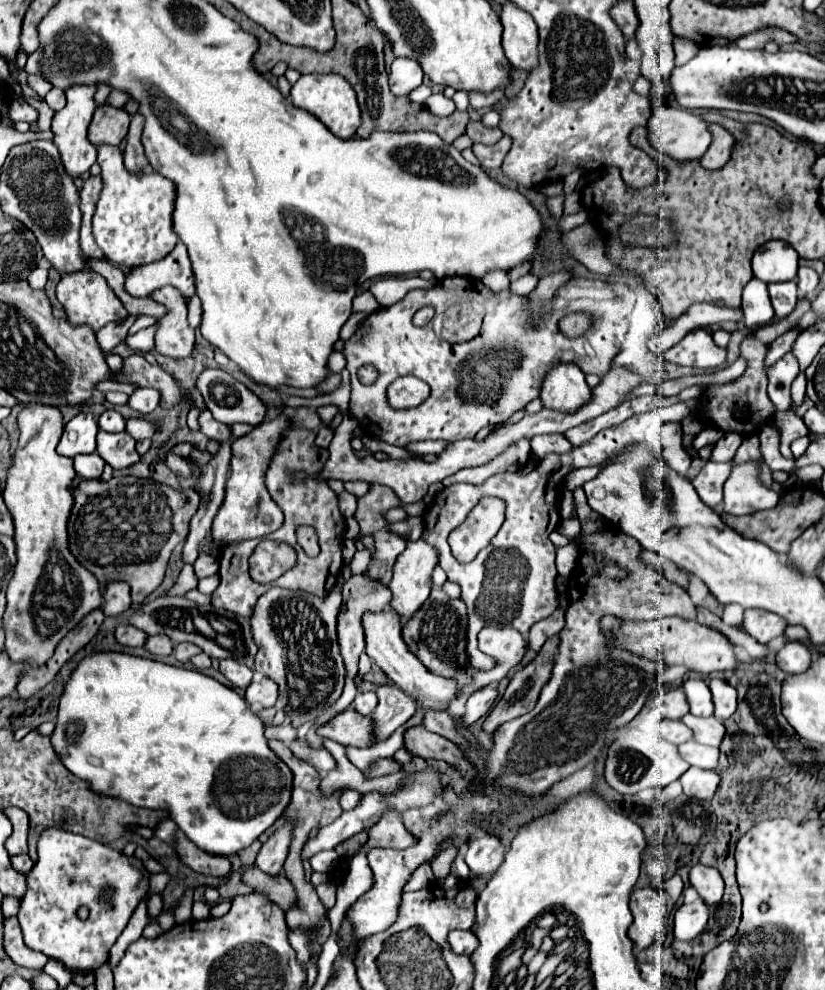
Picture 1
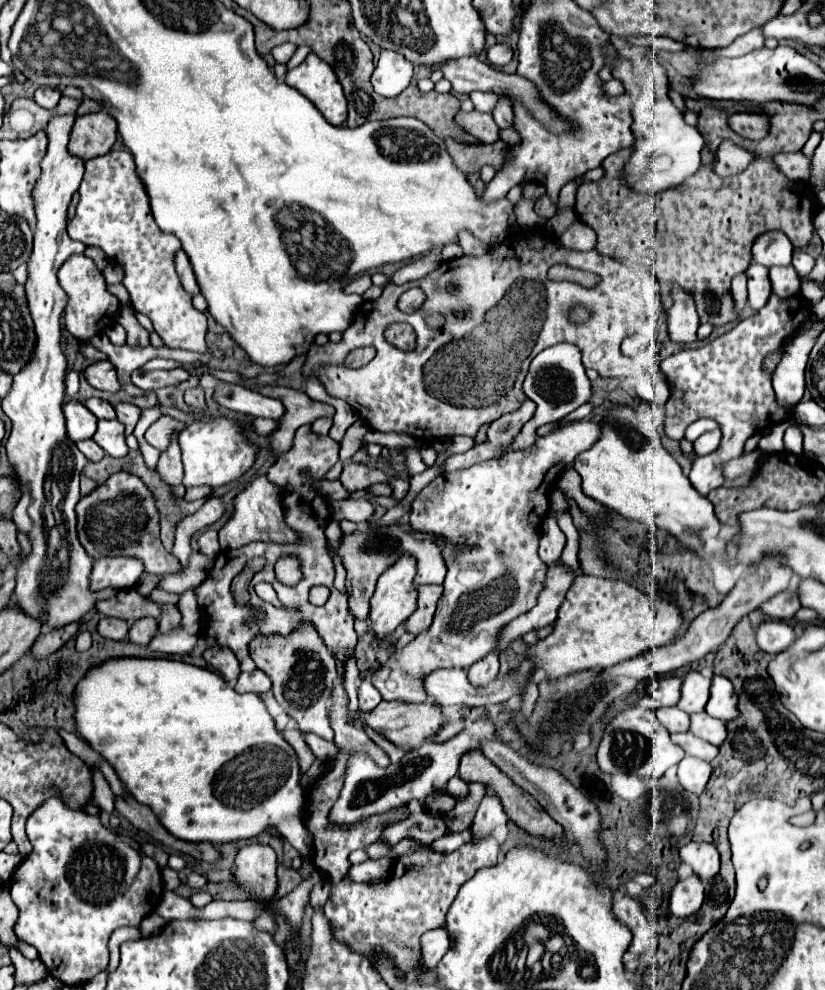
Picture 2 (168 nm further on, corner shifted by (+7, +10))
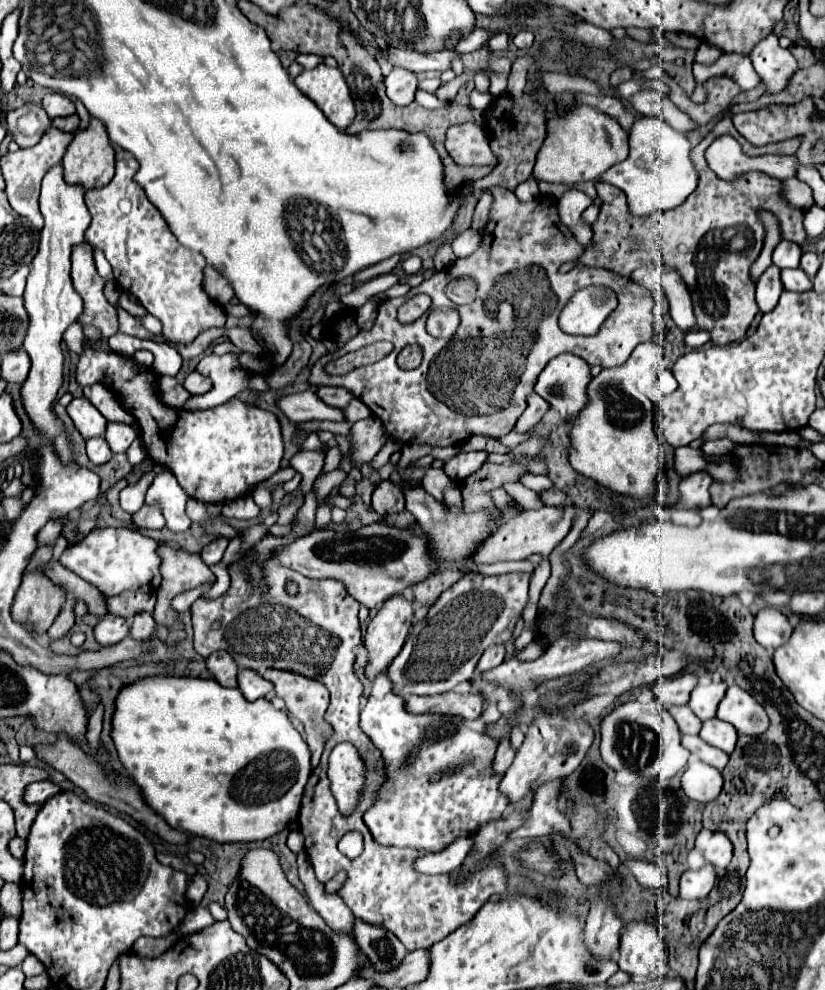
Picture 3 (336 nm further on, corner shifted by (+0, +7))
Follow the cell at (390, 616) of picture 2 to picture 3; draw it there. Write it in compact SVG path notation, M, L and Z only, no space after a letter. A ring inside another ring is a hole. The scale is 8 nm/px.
M393 595L391 599L387 599L383 603L383 607L379 609L379 613L371 619L369 627L367 627L367 633L365 633L365 647L367 647L367 665L365 665L365 677L369 681L373 681L379 673L387 671L389 663L399 655L403 643L405 643L405 637L409 633L409 627L411 627L411 621L413 621L413 603L409 599L405 599L403 595Z

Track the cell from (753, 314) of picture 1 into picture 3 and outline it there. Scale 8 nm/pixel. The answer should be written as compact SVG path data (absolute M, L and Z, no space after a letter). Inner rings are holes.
M771 265L757 281L757 305L759 305L761 313L769 313L779 301L779 295L783 291L779 273L781 273L781 269Z

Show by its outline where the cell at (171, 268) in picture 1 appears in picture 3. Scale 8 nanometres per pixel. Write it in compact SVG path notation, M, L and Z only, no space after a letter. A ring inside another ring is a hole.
M209 267L205 271L205 291L219 303L219 305L227 305L235 295L233 295L233 287L229 285L227 277L219 275L213 267Z

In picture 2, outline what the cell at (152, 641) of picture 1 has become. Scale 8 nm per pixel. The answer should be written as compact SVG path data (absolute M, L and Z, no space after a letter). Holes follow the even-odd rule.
M148 618L148 620L136 620L134 626L130 628L130 634L128 634L128 640L134 642L134 644L150 644L150 640L156 636L158 632L158 622Z

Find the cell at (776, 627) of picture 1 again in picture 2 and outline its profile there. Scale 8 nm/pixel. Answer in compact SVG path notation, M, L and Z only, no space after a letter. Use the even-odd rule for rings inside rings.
M784 590L758 606L758 610L770 620L790 620L798 608L800 604L796 604L796 596L792 596L790 590Z

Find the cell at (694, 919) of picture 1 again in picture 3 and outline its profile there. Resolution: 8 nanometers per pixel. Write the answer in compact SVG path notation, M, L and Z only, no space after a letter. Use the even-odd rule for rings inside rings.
M711 863L703 865L697 871L689 869L681 875L679 897L683 897L683 899L703 899L713 889L715 879L717 879L717 875L715 875L715 867Z

